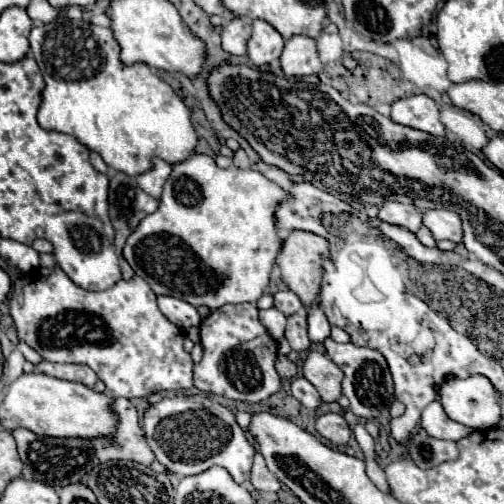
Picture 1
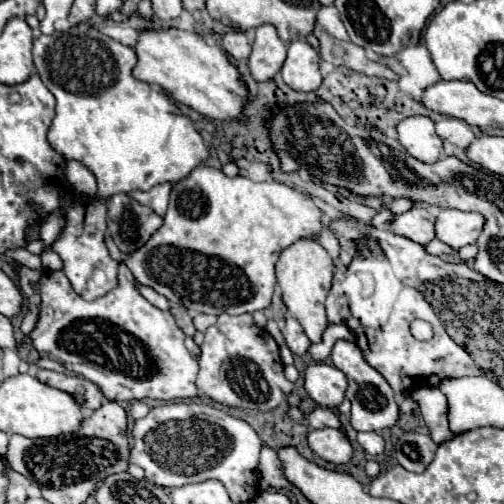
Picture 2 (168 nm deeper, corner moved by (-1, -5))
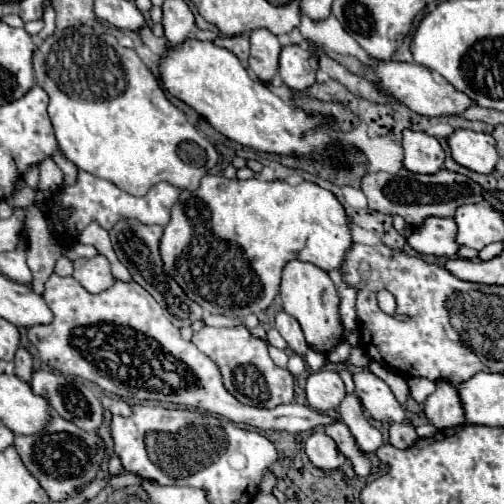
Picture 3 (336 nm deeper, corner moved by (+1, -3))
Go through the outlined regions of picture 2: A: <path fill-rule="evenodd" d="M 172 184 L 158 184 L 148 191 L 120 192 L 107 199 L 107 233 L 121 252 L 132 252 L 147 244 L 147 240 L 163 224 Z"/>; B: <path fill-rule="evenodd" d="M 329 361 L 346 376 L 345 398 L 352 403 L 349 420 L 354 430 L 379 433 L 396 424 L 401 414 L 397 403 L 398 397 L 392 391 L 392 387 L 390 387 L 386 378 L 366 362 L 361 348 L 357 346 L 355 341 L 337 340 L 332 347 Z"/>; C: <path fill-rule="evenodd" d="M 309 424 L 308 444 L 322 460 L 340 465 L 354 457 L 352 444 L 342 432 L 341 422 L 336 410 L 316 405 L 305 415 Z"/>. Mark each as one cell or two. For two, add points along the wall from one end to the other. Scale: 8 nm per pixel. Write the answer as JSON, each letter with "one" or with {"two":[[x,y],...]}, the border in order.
{"A":{"two":[[129,193],[134,199],[147,205],[162,216]]},"B":"one","C":{"two":[[310,428],[330,426],[339,429]]}}

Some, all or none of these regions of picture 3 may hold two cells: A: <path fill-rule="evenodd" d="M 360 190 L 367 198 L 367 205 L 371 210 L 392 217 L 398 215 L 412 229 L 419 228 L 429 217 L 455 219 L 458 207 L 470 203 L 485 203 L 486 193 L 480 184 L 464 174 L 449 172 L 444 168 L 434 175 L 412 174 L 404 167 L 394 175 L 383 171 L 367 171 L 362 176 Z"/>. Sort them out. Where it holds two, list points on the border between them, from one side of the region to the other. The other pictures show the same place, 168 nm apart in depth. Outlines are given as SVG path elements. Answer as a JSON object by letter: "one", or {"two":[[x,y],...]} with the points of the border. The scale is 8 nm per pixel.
{"A":"one"}

